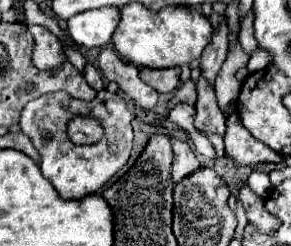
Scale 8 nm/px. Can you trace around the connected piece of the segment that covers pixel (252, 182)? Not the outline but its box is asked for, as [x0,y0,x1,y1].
[247,171,272,198]

